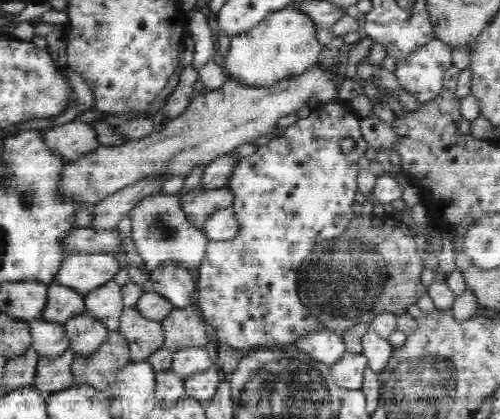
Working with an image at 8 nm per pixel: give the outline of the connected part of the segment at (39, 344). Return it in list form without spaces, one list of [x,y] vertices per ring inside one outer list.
[[[35,320],[28,323],[32,335],[31,349],[43,358],[56,358],[70,348],[66,329],[58,323]]]

